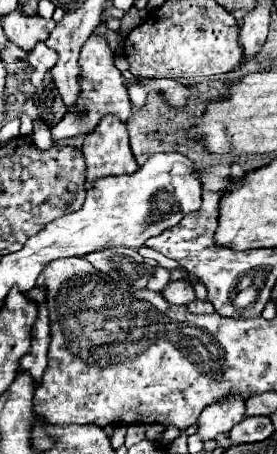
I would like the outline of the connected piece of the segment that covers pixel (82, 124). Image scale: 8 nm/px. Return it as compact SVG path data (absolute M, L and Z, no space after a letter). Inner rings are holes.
M92 35L80 53L80 65L82 65L82 93L78 99L78 107L76 111L68 111L66 117L52 127L52 139L68 139L68 137L78 137L78 135L86 135L90 133L104 115L112 113L118 115L120 121L128 121L132 115L132 103L128 99L128 91L126 91L126 83L124 77L120 73L120 69L114 65L114 53L106 43L106 37L102 35Z

